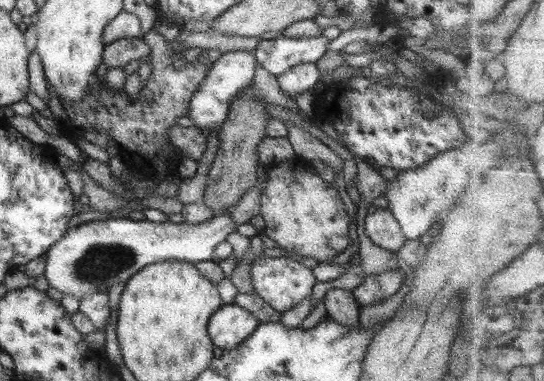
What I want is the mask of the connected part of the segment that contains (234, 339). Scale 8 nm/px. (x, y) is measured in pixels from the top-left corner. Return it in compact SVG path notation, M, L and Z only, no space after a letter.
M223 304L209 319L207 333L221 350L231 350L247 339L261 322L235 304Z

